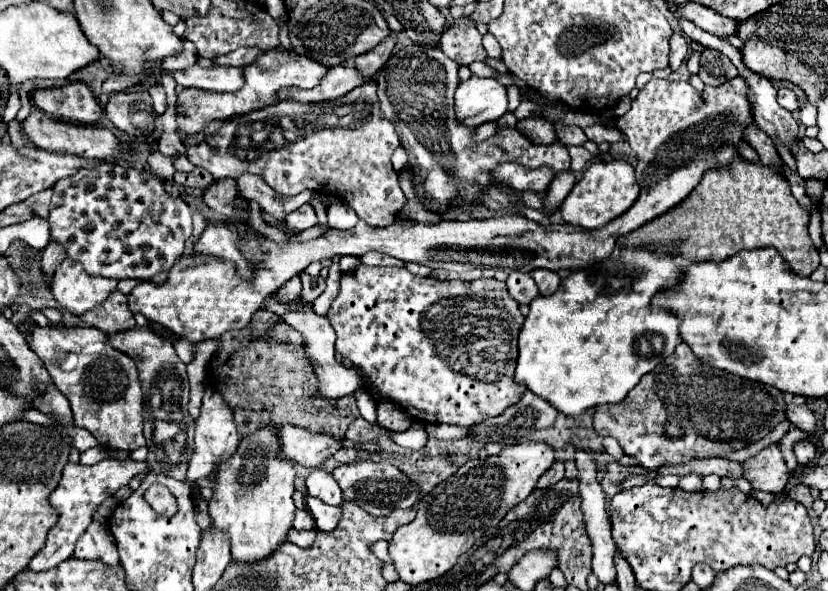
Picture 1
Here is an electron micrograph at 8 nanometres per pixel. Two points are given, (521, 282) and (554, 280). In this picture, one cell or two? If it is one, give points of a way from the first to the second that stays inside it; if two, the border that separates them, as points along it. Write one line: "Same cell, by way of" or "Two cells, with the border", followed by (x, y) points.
Two cells, with the border (529, 273), (532, 276), (532, 279), (534, 279), (534, 281), (536, 282), (536, 285), (538, 286), (539, 294)

